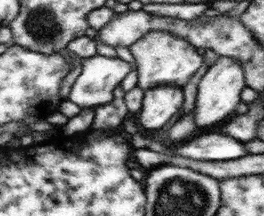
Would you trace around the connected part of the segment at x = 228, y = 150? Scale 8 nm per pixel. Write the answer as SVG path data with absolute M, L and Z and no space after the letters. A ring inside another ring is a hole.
M204 134L194 140L188 140L184 144L176 144L172 154L182 156L190 160L222 161L234 160L248 155L242 148L241 141L220 134Z

